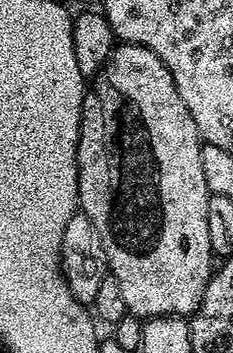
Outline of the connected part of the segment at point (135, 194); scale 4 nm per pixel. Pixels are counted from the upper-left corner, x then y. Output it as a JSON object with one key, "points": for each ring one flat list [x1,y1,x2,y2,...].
{"points":[[118,43,109,61,92,77,91,90,86,91,83,110,81,111,81,133,77,143,77,203,80,211,99,230,99,238,103,242,103,250,108,271,123,286,123,302,126,311,137,319,153,319,157,316,191,316,201,305,203,294,209,288,209,280,215,271,215,257,211,250,211,238,207,235,207,202,211,195,207,186,207,178,203,178,203,158,201,157,202,138,197,133,195,118,183,106,183,98,179,98,179,90,175,86,175,78,171,78,171,70,147,46]]}

